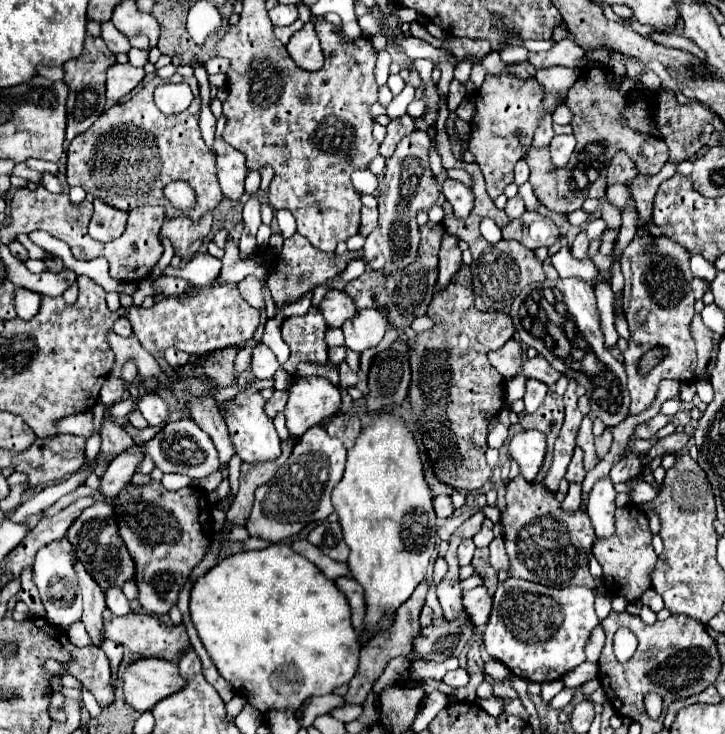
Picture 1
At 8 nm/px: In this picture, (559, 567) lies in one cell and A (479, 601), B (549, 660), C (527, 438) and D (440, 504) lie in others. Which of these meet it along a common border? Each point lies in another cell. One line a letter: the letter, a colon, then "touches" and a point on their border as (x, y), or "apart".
A: apart
B: touches (550, 586)
C: touches (525, 479)
D: apart

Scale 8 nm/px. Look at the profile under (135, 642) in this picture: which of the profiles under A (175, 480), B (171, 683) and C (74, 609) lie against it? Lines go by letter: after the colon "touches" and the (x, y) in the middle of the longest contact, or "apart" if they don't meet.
A: apart
B: touches (157, 658)
C: apart

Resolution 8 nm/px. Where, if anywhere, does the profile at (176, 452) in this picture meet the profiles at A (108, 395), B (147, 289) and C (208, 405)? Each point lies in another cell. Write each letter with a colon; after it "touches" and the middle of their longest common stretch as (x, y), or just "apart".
A: apart
B: apart
C: touches (208, 435)

